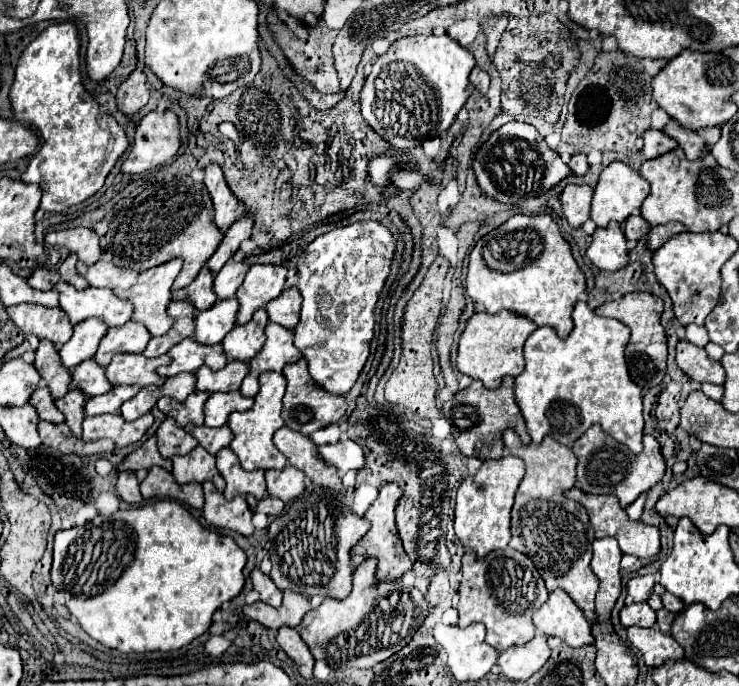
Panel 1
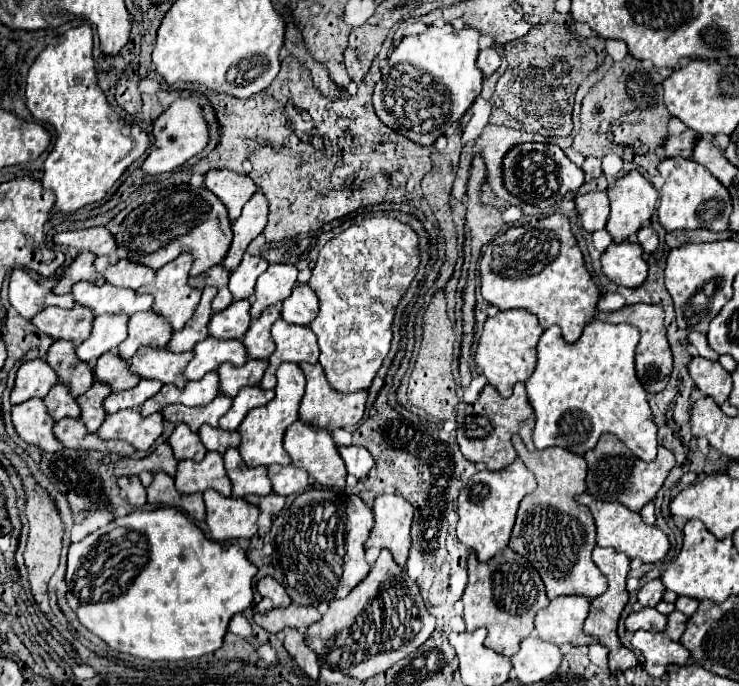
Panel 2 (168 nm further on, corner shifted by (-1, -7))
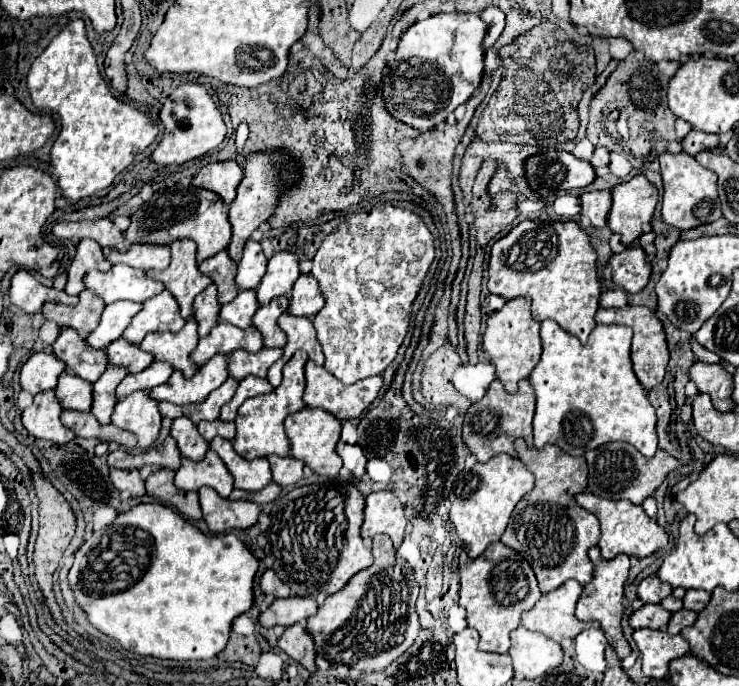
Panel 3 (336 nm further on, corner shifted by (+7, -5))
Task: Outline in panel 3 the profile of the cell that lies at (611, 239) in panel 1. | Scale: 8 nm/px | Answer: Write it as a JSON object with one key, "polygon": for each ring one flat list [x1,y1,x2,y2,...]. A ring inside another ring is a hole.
{"polygon":[[641,246,625,248,621,254,615,254,609,264,613,270,613,282,629,294,641,292,651,278,651,264]]}

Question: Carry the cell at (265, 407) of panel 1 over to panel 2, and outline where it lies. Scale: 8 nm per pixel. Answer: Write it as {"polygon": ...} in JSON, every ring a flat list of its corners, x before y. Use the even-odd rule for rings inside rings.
{"polygon":[[293,362,281,364,277,368,275,376,277,376,275,398,261,408,253,408,237,428,239,434,241,434,239,454,249,468,271,466,271,464,279,464,279,466,289,466,291,464,289,454,283,450,283,434,297,420,297,406,301,402,301,394,303,394,303,388,305,388,305,376,301,374,299,366,293,364]]}

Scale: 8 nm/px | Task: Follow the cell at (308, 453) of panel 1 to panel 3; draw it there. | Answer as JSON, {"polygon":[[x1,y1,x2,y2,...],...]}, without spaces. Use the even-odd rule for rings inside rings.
{"polygon":[[303,408,285,420,285,432,291,442,291,454,297,460,303,460,315,474,325,478,335,478,341,470,341,458,335,452,335,446,341,438,341,420,331,416,321,408]]}

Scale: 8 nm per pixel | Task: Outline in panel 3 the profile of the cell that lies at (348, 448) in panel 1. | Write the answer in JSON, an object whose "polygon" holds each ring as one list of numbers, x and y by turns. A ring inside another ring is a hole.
{"polygon":[[339,442,339,444,337,444,337,454,343,458,343,466,345,466,347,470,351,470,351,474,353,474,357,480,361,480,363,474,365,474,365,464,367,464,367,458,365,458,363,450,361,450,357,444,351,446,351,444]]}

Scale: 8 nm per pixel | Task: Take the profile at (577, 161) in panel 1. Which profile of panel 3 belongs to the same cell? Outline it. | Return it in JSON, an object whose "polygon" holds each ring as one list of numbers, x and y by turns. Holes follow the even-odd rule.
{"polygon":[[597,148,597,150,593,152,593,156,591,156,589,162,591,162,597,170,607,168,607,164,609,164,609,150,607,150,607,148]]}

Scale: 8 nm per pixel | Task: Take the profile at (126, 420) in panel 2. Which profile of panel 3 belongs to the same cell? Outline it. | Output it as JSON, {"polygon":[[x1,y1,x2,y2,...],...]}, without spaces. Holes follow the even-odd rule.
{"polygon":[[137,390,117,402,111,424,137,434,137,446,145,450,157,440,161,430,161,414,157,404,159,402,151,398,147,390]]}

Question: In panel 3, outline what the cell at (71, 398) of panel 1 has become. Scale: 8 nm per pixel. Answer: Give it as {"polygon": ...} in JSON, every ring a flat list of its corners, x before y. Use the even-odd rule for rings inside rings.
{"polygon":[[113,366,113,368,107,368,101,374,101,378,93,384,93,408,91,410,93,410,93,416,97,416,97,420,101,424,111,422,111,414,113,414,113,408,117,404,115,390,127,374,129,374,127,368]]}

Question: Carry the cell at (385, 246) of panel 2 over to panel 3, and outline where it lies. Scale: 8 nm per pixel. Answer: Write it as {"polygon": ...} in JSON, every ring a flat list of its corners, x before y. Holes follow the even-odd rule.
{"polygon":[[383,206,369,212,361,212,341,222,335,232,331,232,313,258,311,274,319,280,325,296,325,308,315,314,317,338,323,346,325,368,337,376,343,384,355,384,357,380,381,374,397,356,401,348,413,302,423,286,427,270,435,258,435,238,425,222,407,208]]}

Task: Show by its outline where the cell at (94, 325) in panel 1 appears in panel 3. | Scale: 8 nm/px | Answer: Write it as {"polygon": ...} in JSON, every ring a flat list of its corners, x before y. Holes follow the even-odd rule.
{"polygon":[[125,300,125,302,115,302,115,304,109,304,105,310,103,310,103,316,101,316,101,322,99,326,87,336,87,344,91,348,107,348,113,340,121,338,121,334,125,332,125,328,129,326,131,318,141,310,143,304,139,302,131,302,131,300]]}

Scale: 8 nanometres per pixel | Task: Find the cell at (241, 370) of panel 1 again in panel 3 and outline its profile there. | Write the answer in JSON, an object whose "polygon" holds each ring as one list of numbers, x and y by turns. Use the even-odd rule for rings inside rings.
{"polygon":[[261,348,261,352,247,352,247,350,237,350,229,356,229,376,235,380,243,380,245,376,267,376,267,370,273,362,277,362,283,356,281,348]]}

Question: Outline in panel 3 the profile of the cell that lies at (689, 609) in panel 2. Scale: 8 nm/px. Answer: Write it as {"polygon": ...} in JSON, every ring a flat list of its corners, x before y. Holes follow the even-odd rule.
{"polygon":[[689,590,683,598,683,604,685,608,691,608,695,612,701,612,711,600,711,594,709,592,701,592,701,590]]}

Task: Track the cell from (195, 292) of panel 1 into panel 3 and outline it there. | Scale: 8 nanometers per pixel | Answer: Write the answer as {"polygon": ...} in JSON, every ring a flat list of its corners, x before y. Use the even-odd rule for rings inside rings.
{"polygon":[[223,250,207,260,203,260,199,264,201,272,205,272,207,276,213,278,213,282,219,288,219,300,221,304,227,304,231,300,235,300,235,296,239,294,239,288,235,284,235,274,237,274,237,262,233,262,229,258,229,252]]}

